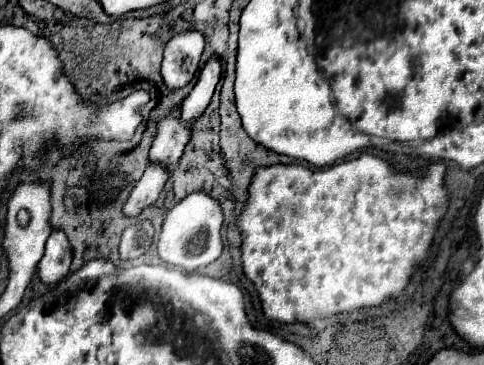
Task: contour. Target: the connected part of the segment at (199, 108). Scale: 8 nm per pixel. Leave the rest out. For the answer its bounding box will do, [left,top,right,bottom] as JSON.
[181,58,221,124]

